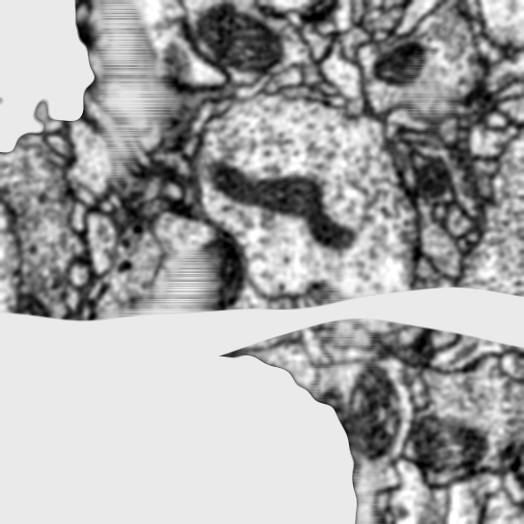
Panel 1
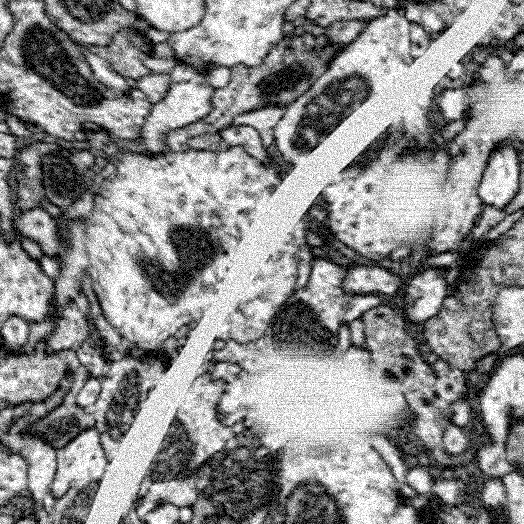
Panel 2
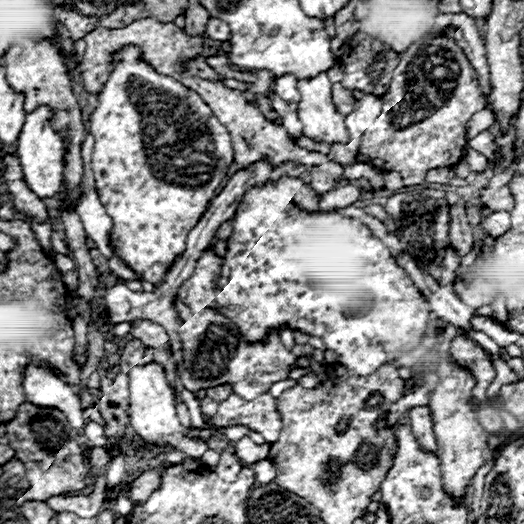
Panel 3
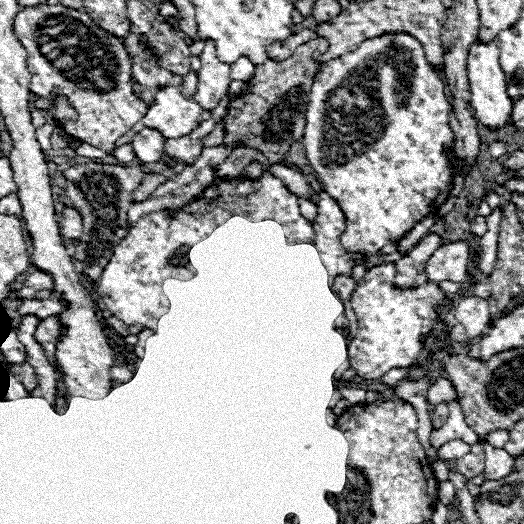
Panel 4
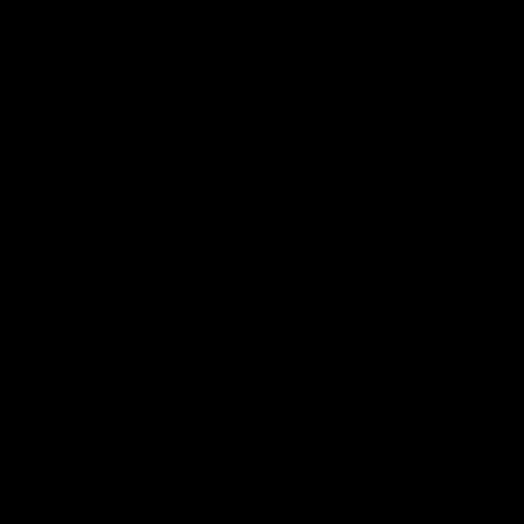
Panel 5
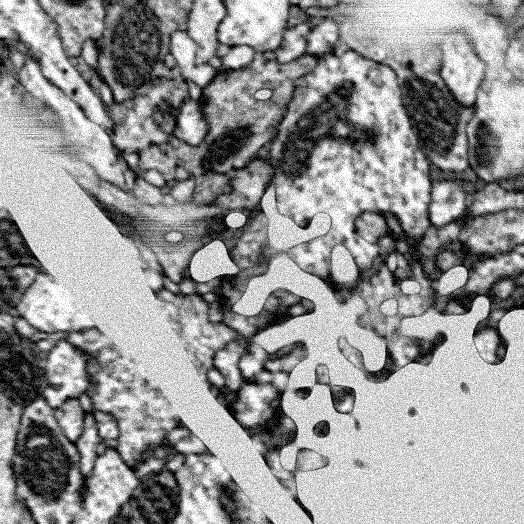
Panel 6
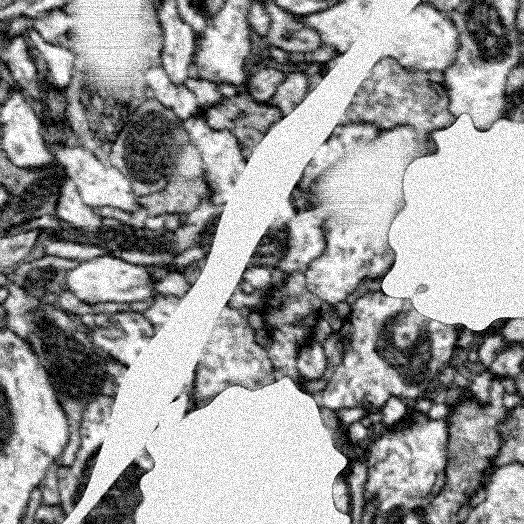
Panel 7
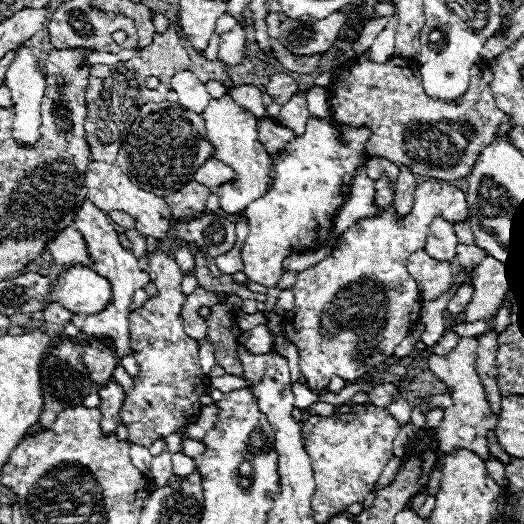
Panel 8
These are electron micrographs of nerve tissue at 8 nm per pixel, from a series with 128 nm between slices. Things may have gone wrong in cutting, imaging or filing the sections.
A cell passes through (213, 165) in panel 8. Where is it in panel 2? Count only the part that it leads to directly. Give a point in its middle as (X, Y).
(114, 80)

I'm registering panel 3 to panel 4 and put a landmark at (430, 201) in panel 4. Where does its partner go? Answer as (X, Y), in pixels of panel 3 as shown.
(113, 244)

